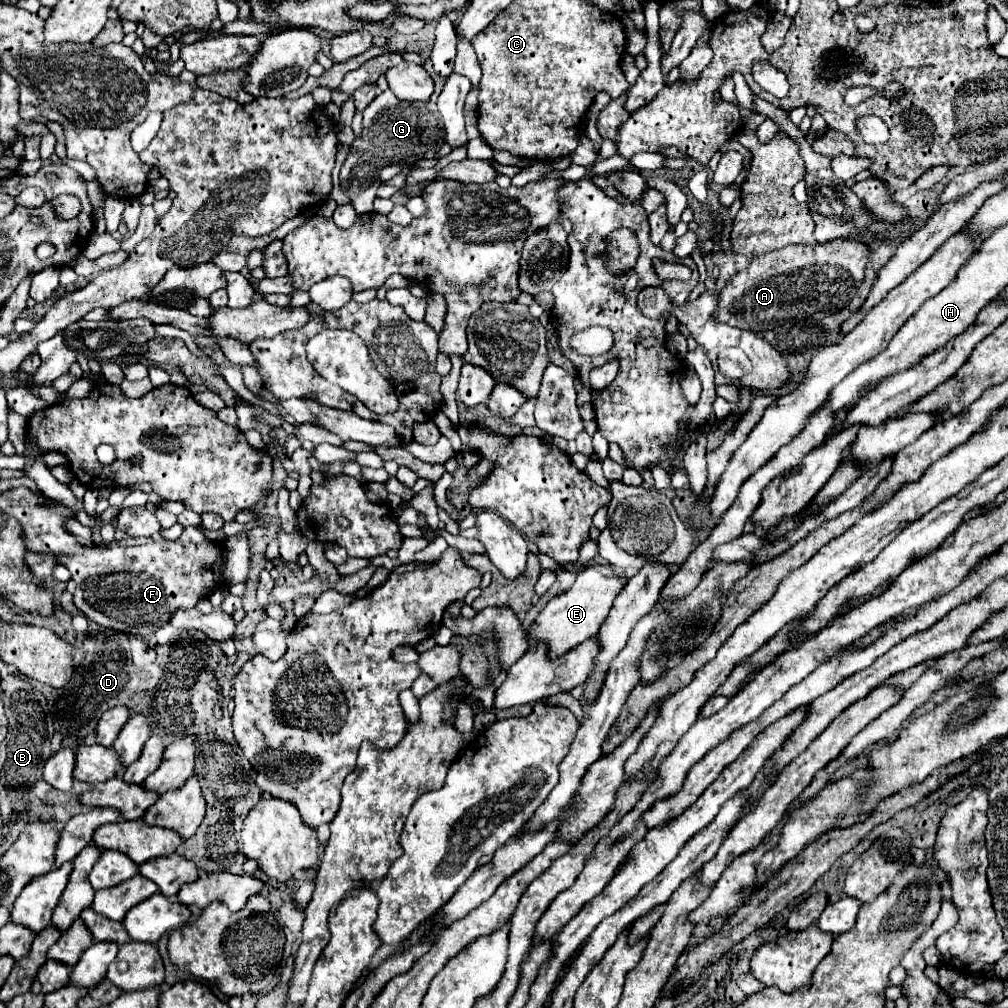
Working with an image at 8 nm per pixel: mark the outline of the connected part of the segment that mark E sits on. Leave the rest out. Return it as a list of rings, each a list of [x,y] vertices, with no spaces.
[[[597,564],[585,566],[579,572],[575,584],[567,592],[551,598],[547,602],[547,606],[541,610],[535,624],[529,628],[529,644],[533,644],[535,640],[541,640],[541,638],[549,640],[551,656],[559,656],[559,652],[567,652],[567,648],[573,648],[575,644],[581,644],[583,640],[591,638],[593,634],[599,632],[603,620],[607,618],[607,614],[611,610],[615,596],[621,592],[623,586],[625,586],[623,576],[619,576],[619,574],[605,576],[603,566],[597,566]]]

